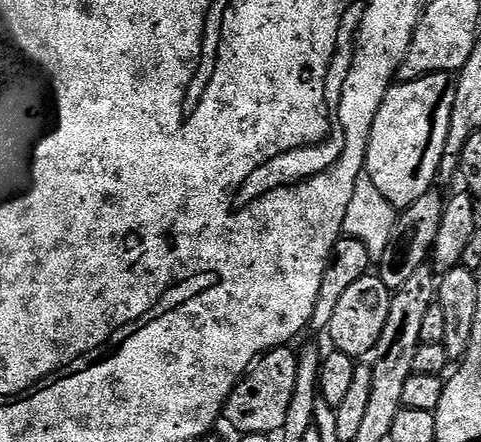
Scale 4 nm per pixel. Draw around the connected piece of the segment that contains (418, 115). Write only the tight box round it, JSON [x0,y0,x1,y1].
[365,72,457,209]

